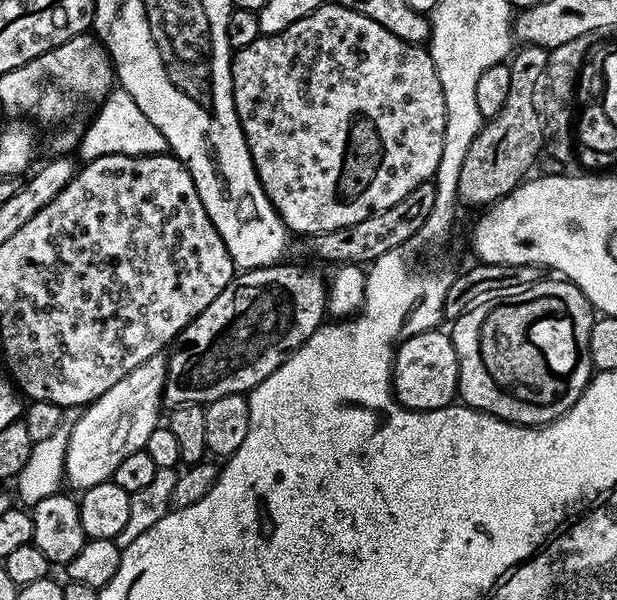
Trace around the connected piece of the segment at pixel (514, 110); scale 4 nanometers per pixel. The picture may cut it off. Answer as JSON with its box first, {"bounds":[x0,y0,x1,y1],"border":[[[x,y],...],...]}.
{"bounds":[457,44,549,208],"border":[[[528,44],[522,45],[508,59],[511,89],[507,92],[507,104],[482,125],[475,140],[471,140],[471,148],[467,148],[467,160],[463,160],[463,172],[457,185],[457,197],[462,203],[480,208],[492,206],[526,181],[528,170],[536,164],[537,157],[542,157],[545,133],[541,127],[537,81],[548,59],[549,51],[544,46]]]}

